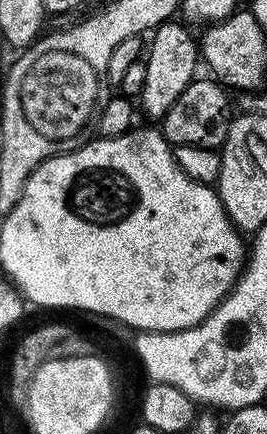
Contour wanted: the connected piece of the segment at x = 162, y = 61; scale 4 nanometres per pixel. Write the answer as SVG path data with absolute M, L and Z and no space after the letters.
M172 19L166 21L164 25L158 25L149 37L149 48L145 53L147 66L145 67L145 83L141 87L137 98L138 108L147 117L152 117L152 122L162 122L163 117L169 111L169 107L173 107L173 103L177 103L177 98L181 95L181 91L185 91L185 87L189 87L189 83L196 80L197 73L195 68L200 68L201 54L199 51L199 43L196 34L191 34L192 30L186 24L178 25L178 20Z

